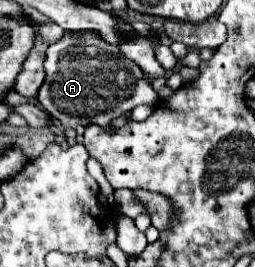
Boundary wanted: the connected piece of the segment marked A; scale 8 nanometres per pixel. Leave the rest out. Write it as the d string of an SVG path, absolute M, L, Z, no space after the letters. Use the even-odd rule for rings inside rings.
M91 30L83 32L65 32L63 38L47 48L47 58L45 58L45 84L39 90L39 104L53 114L53 118L59 120L63 130L75 130L79 126L87 124L99 124L99 126L109 126L113 116L125 116L139 104L153 104L159 100L157 92L151 88L147 80L143 80L143 70L135 64L129 62L121 54L121 50L105 40L99 38L99 34L93 34Z

